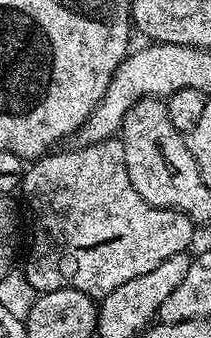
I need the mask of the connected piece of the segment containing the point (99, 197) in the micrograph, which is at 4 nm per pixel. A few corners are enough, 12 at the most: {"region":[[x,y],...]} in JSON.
{"region":[[120,139],[36,158],[23,272],[100,299],[190,248]]}

